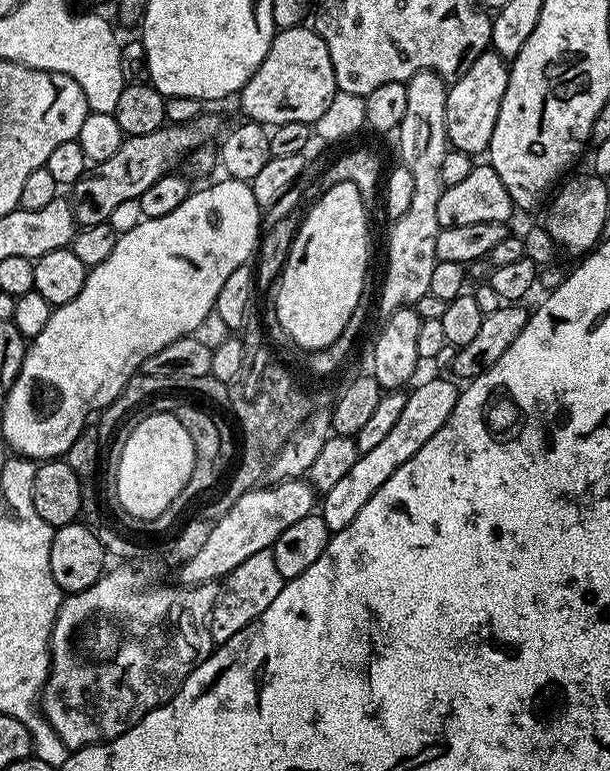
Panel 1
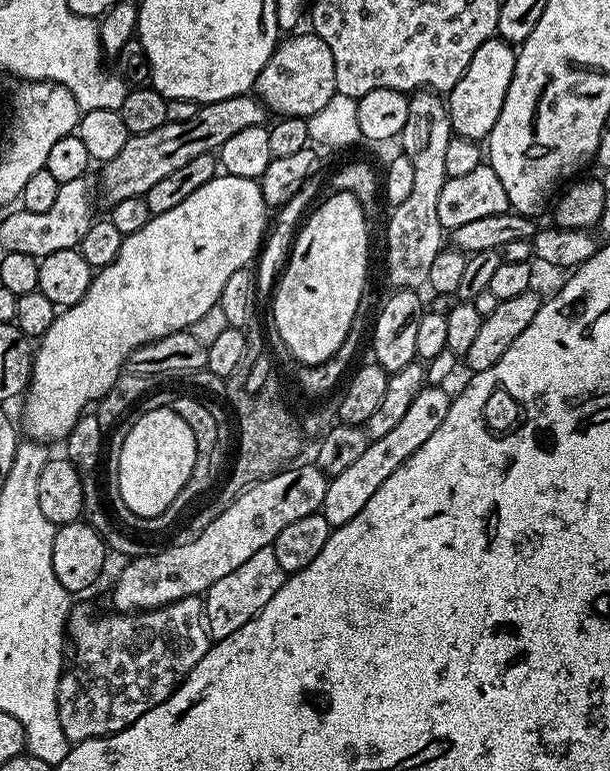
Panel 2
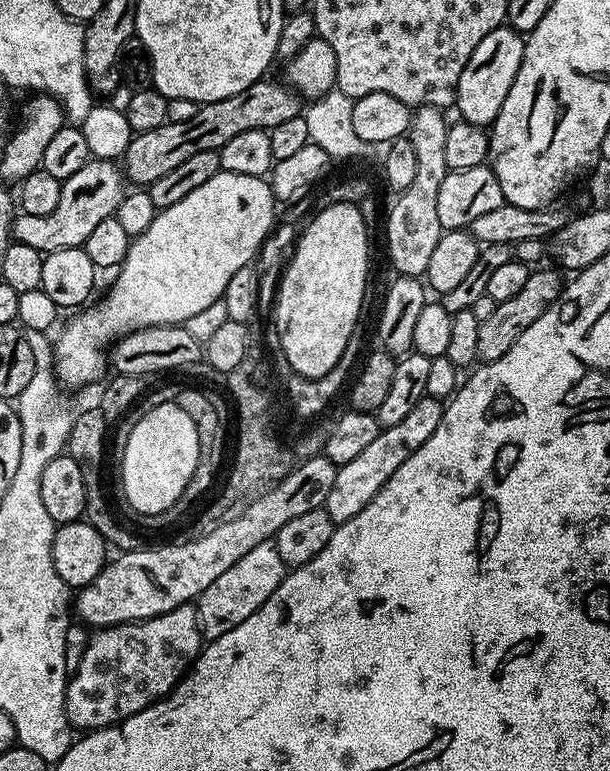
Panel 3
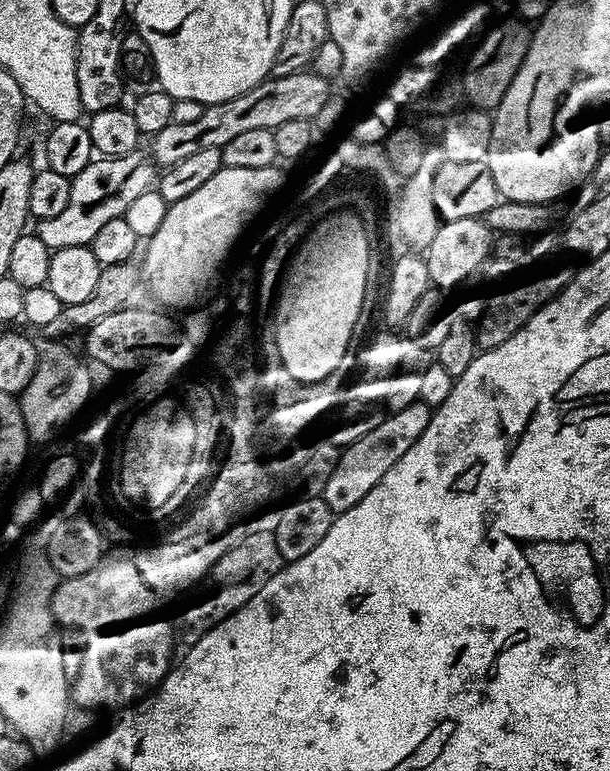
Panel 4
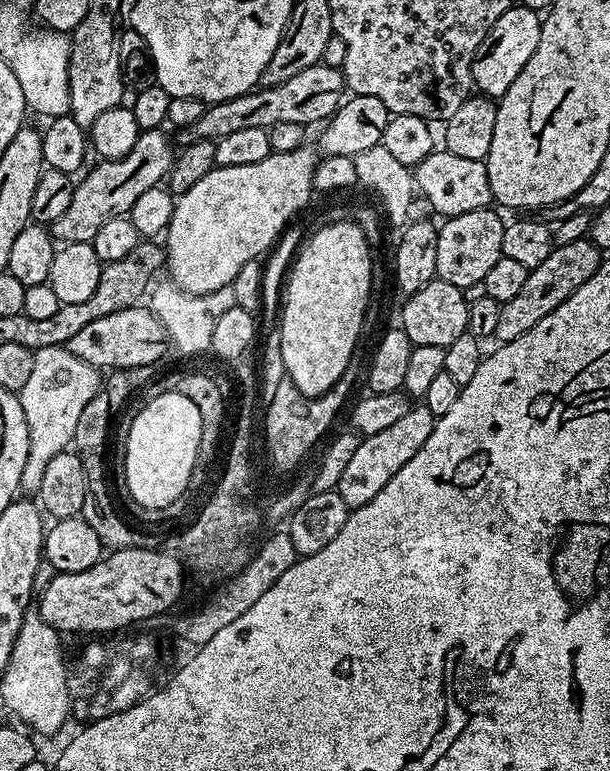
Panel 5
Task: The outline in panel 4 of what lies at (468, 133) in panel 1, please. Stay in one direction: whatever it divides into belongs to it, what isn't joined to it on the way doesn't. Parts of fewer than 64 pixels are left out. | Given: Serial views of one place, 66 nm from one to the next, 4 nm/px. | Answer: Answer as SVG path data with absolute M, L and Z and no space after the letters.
M511 19L504 20L501 24L493 23L479 37L480 45L473 50L469 60L467 57L466 63L463 65L462 92L469 105L485 110L495 109L496 105L502 102L514 74L518 74L518 70L526 58L530 39L529 25L519 19Z

